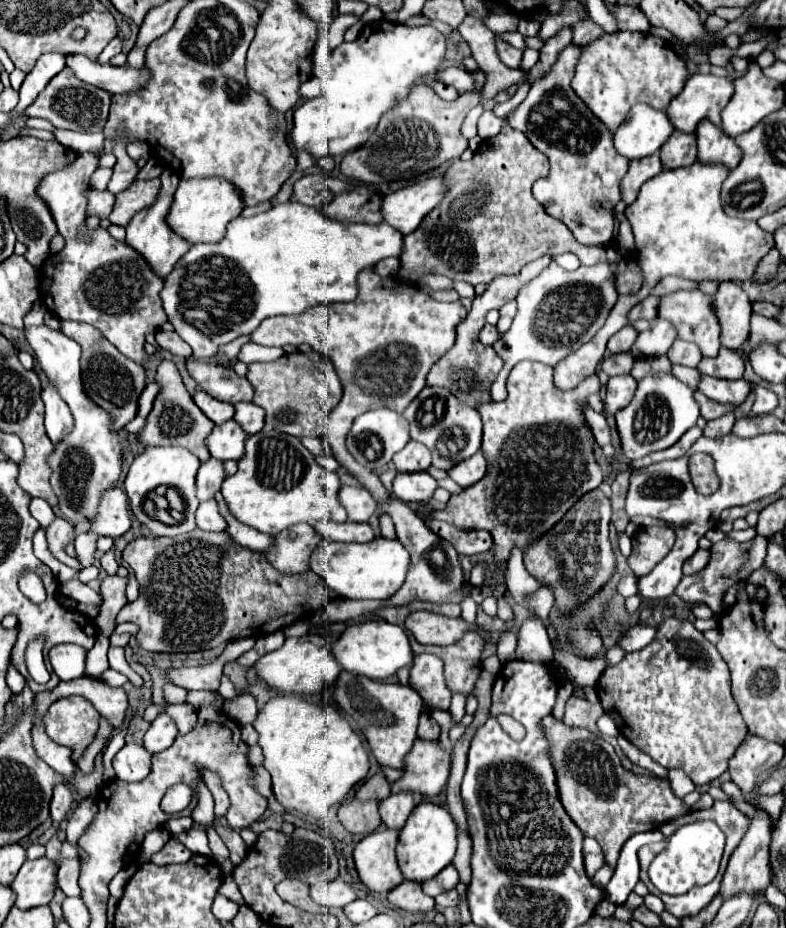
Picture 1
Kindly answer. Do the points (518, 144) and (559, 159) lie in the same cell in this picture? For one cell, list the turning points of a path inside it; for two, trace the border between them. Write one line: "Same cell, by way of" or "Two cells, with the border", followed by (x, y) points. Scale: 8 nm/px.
Two cells, with the border (506, 123), (512, 129), (521, 131), (526, 135), (530, 143), (535, 147), (535, 150), (541, 151), (548, 158), (549, 175), (537, 181)

